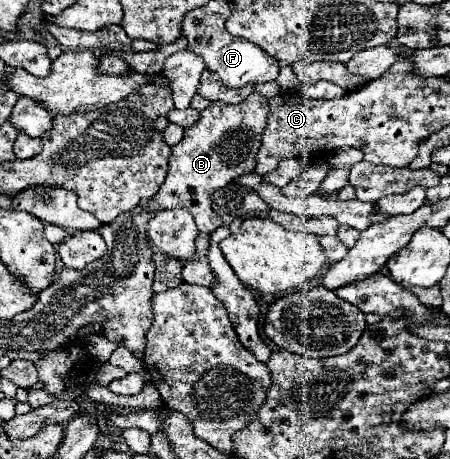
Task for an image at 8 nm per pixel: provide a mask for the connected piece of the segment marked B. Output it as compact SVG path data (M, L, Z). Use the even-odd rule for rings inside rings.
M252 92L240 104L214 102L200 112L200 120L186 128L180 144L172 146L170 170L166 174L160 192L140 204L132 212L158 212L170 208L184 208L192 214L198 230L212 234L222 226L222 216L212 210L212 192L228 186L232 180L254 172L256 154L260 148L260 134L266 126L268 100L258 92Z

